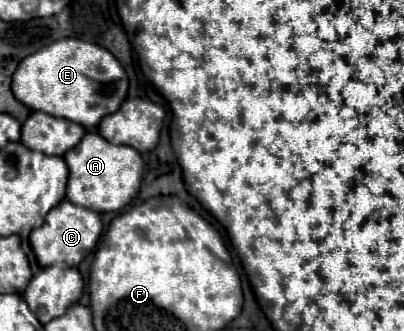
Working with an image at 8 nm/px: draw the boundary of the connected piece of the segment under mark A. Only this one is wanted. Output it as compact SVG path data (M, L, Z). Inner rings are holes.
M87 132L85 138L63 158L69 168L67 200L77 206L95 212L117 212L139 192L145 164L139 152L131 146L113 146L111 142L105 142L101 134Z

